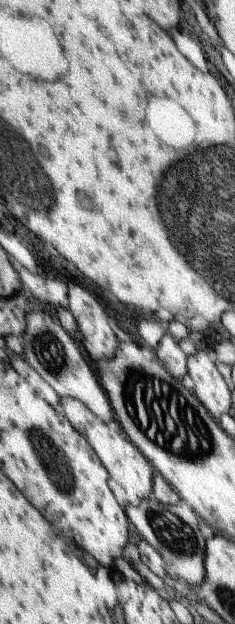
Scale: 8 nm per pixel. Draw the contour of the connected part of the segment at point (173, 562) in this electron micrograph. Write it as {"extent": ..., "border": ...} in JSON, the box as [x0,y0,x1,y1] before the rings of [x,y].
{"extent":[127,496,206,589],"border":[[[152,496],[142,500],[139,505],[127,505],[127,511],[139,535],[161,554],[170,573],[185,580],[189,587],[197,589],[205,577],[206,539],[199,531],[197,515],[185,505],[185,501],[181,499],[179,503],[169,505]]]}

